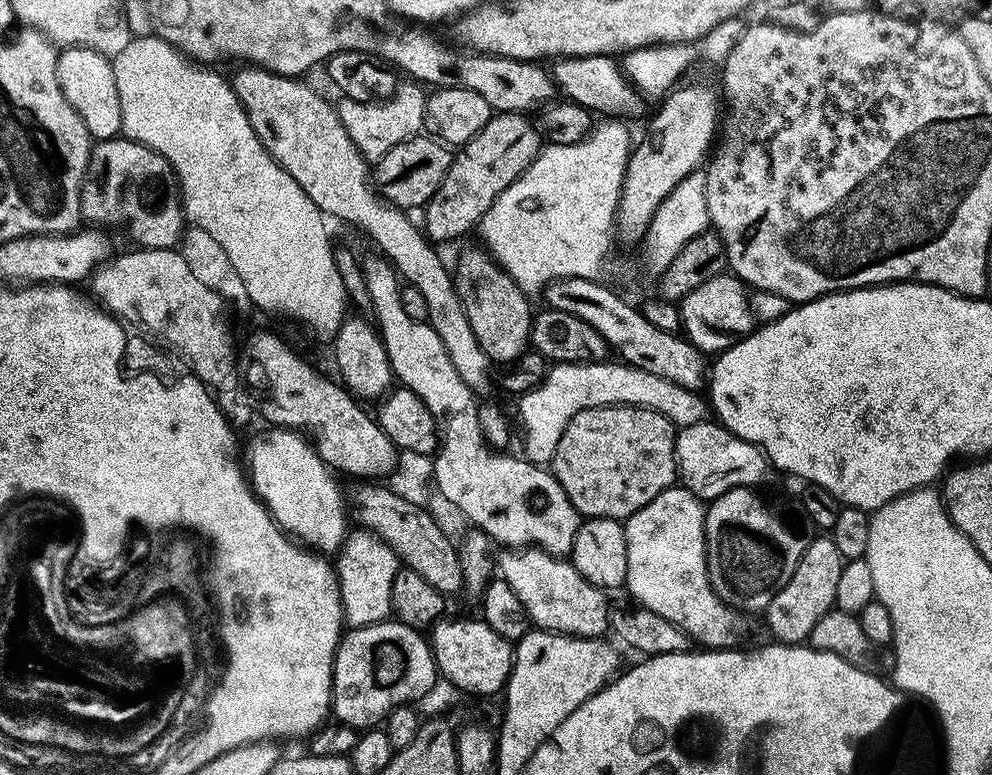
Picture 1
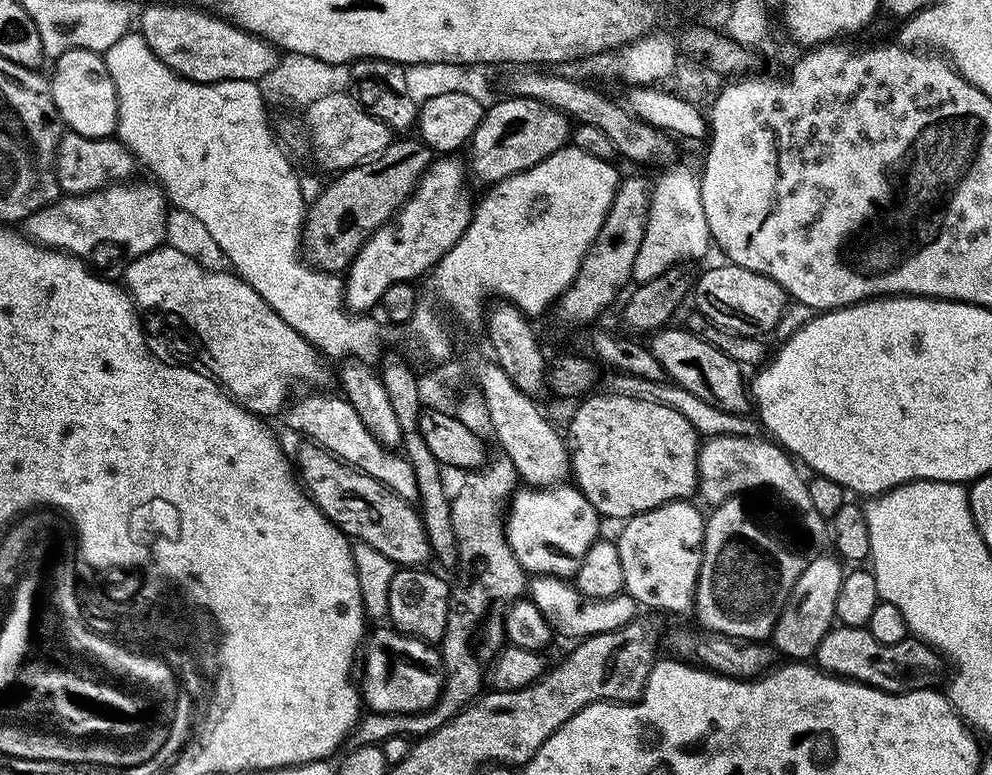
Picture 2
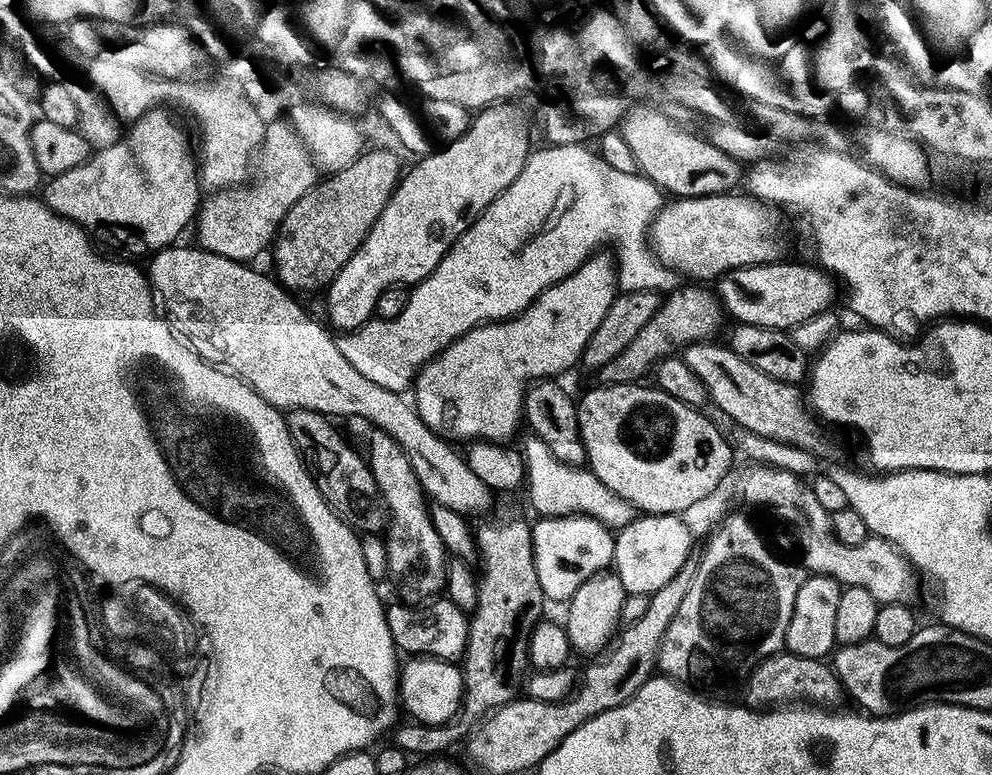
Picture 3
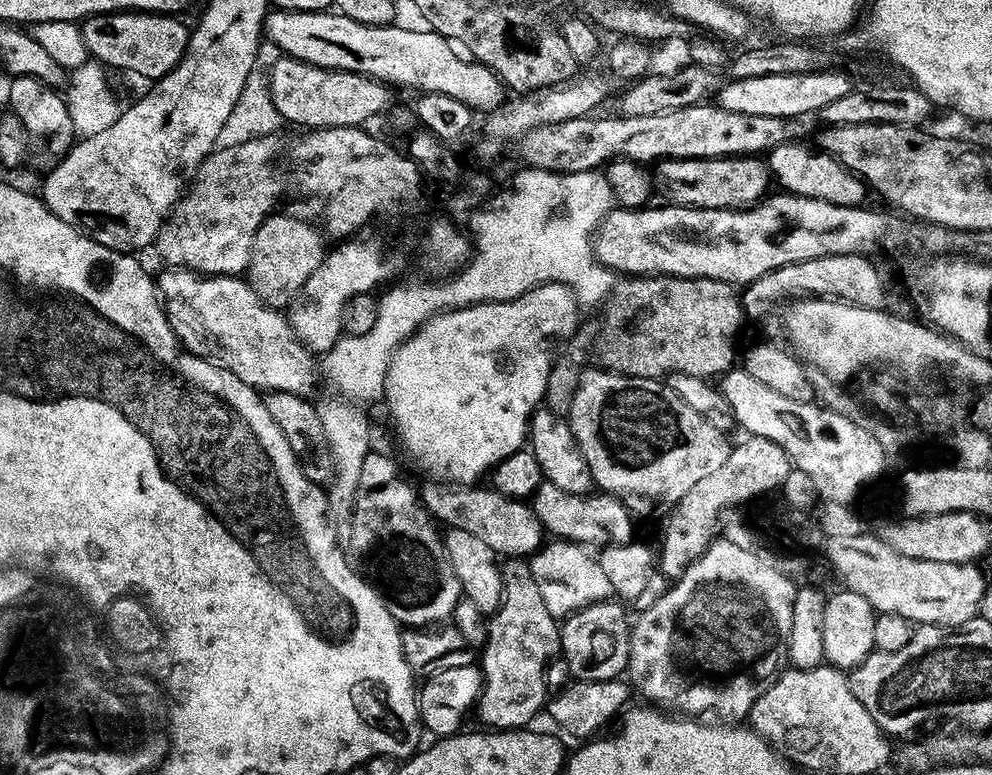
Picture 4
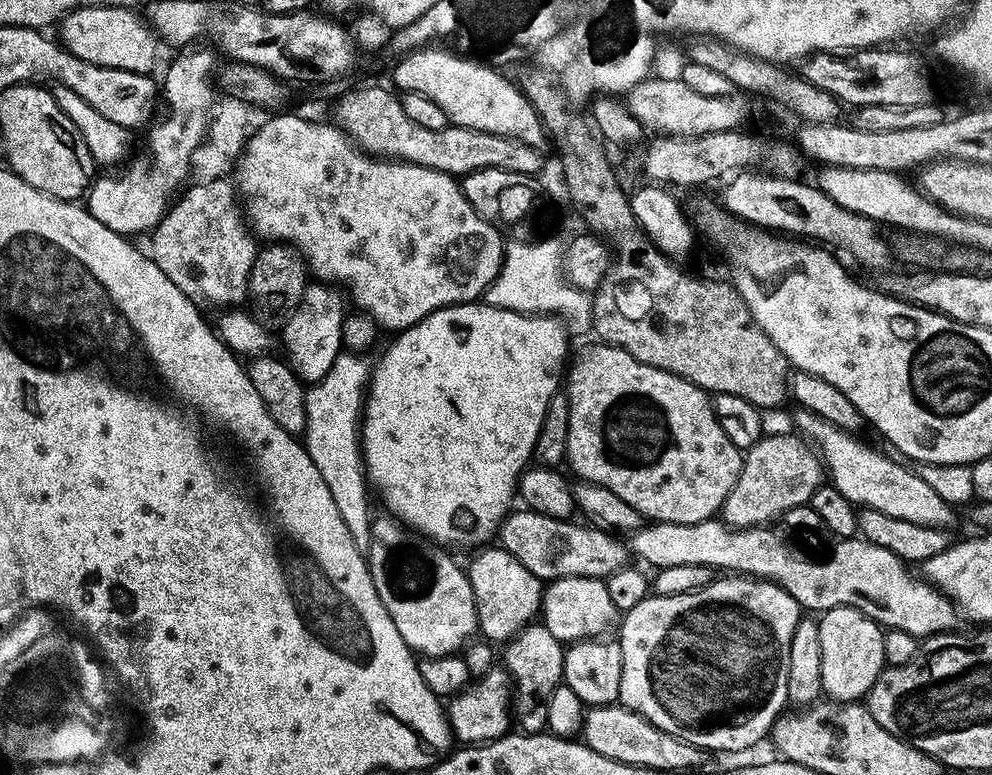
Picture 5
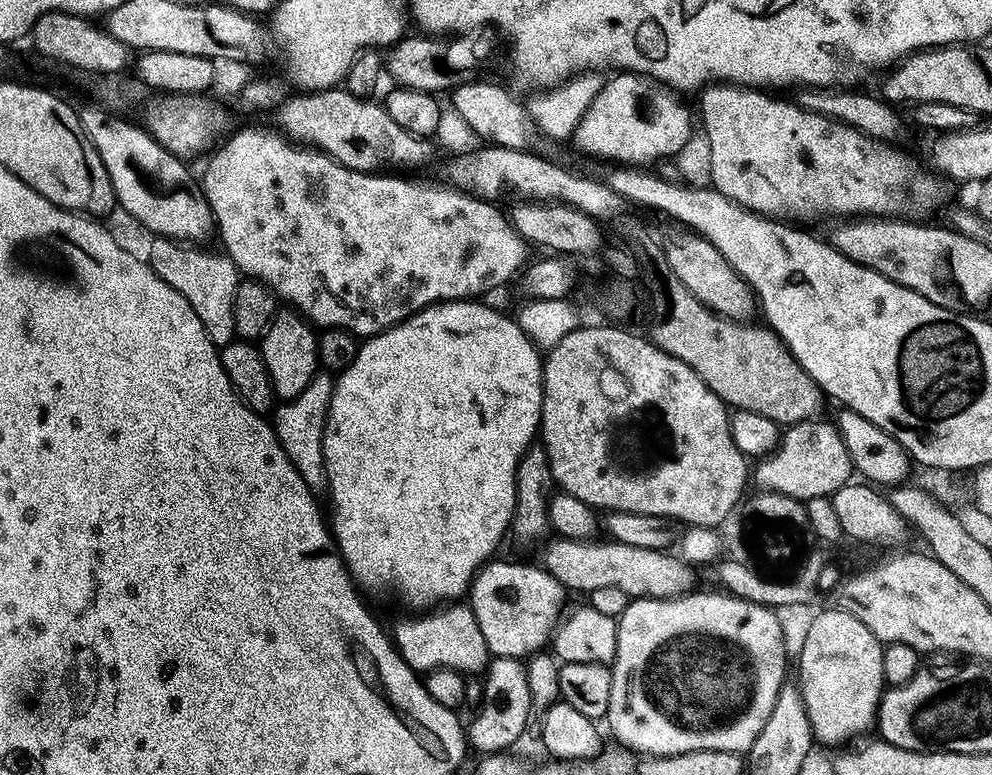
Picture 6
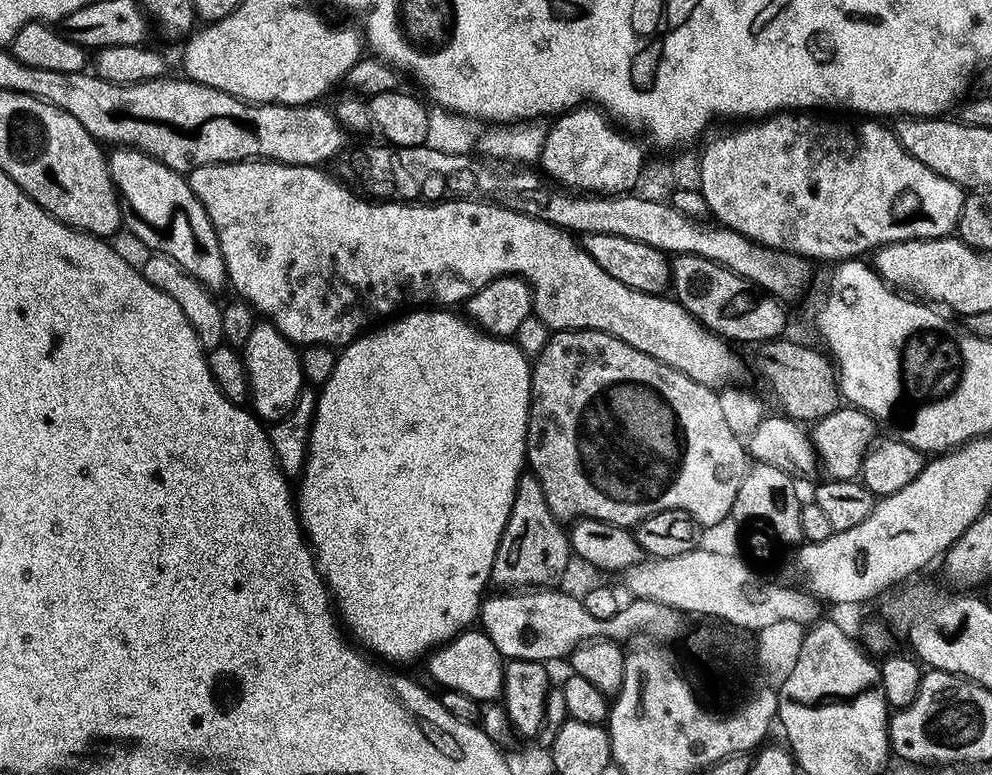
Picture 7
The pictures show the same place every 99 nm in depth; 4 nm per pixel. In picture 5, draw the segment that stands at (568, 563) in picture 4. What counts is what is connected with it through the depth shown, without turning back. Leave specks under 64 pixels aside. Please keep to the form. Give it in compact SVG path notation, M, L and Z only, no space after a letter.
M567 576L561 580L553 580L543 589L542 592L542 623L554 638L562 642L575 642L589 638L599 637L608 628L608 623L612 619L615 621L618 616L618 610L614 602L610 599L610 590L603 579L595 576Z

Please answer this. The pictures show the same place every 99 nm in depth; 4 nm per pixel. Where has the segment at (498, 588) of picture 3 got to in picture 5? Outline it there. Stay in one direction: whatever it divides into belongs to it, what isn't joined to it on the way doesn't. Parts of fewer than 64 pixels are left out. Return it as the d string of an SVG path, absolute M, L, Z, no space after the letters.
M531 622L525 625L510 640L503 645L504 661L509 681L512 686L510 708L514 720L521 724L524 730L540 730L547 725L547 702L551 692L564 679L564 649L565 645L542 622Z

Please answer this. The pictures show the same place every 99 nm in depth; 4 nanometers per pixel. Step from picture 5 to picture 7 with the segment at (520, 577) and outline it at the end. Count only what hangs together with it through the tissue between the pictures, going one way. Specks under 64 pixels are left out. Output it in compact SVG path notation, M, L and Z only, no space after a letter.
M552 586L546 588L529 588L527 590L500 590L495 593L497 596L489 595L487 599L481 603L480 614L478 617L479 627L486 633L486 635L488 635L490 642L494 642L494 646L498 646L501 656L507 658L508 660L539 660L541 662L549 662L548 660L560 660L563 656L565 659L571 657L574 649L581 643L581 641L593 635L591 632L592 627L594 627L594 621L590 614L586 614L583 599L581 599L579 595L571 596L568 592L556 591L560 590L557 590Z

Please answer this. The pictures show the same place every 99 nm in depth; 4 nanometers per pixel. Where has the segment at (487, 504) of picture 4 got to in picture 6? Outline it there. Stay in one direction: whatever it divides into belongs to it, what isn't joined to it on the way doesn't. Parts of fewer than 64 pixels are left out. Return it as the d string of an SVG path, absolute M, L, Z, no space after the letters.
M611 538L600 539L549 539L543 545L542 566L558 578L558 582L562 582L565 590L572 591L573 588L584 594L590 594L602 586L618 586L618 590L625 592L629 598L664 600L667 596L685 595L693 587L693 569L679 555L668 550L642 550L642 546L626 546Z

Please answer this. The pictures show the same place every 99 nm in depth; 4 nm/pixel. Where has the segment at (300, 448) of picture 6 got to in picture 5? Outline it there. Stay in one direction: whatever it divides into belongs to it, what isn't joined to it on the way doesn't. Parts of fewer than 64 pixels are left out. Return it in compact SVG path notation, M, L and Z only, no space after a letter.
M347 350L334 358L334 366L305 391L306 422L302 433L302 447L308 454L334 500L354 548L366 556L372 541L371 515L368 516L366 478L358 439L358 425L362 419L362 405L370 379L370 364L363 355Z

